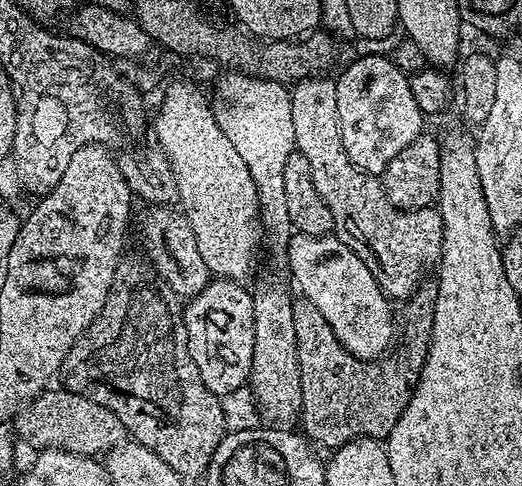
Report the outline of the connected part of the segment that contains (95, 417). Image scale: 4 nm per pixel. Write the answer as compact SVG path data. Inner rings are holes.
M54 391L39 393L16 417L17 435L22 435L23 442L31 444L34 450L57 450L98 458L128 440L120 418L100 402L92 402L92 398L84 398L75 392Z

